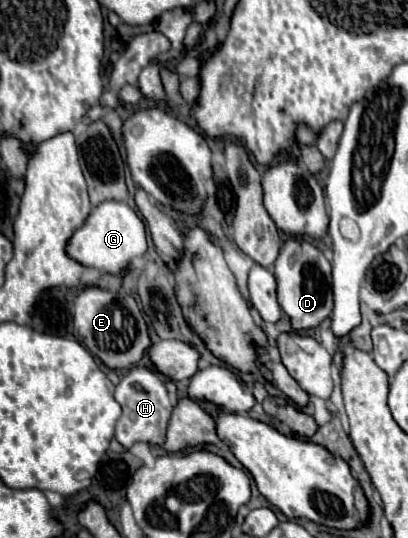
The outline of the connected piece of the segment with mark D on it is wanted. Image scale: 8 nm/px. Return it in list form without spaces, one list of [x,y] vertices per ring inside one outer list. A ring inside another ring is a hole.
[[[288,239],[274,263],[276,295],[282,311],[290,317],[290,325],[296,331],[308,331],[318,327],[326,317],[330,317],[334,307],[330,263],[322,251],[302,239]]]

